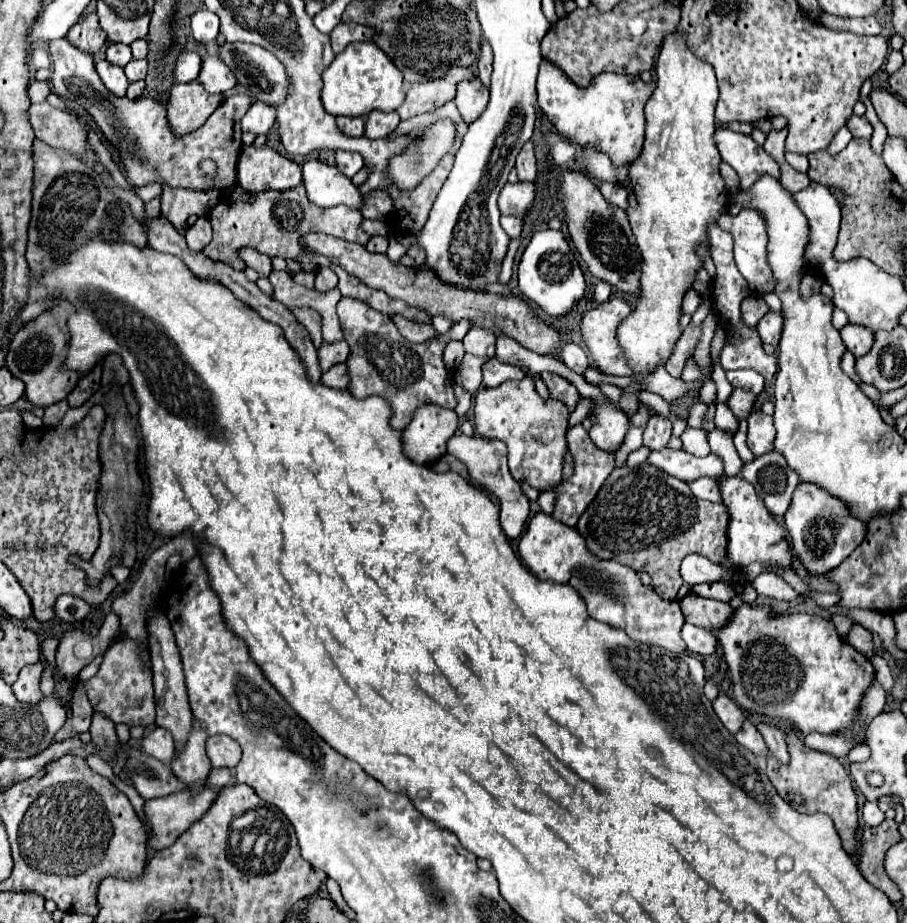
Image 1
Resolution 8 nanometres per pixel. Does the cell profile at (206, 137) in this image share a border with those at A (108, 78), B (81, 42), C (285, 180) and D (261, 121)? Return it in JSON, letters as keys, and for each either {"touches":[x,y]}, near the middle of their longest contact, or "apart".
{"A":{"touches":[104,84]},"B":{"touches":[78,47]},"C":{"touches":[236,164]},"D":{"touches":[243,115]}}

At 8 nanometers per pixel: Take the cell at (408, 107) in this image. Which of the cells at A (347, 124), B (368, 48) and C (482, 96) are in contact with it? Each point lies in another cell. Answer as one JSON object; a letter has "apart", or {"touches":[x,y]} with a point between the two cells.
{"A":"apart","B":{"touches":[404,98]},"C":{"touches":[459,83]}}

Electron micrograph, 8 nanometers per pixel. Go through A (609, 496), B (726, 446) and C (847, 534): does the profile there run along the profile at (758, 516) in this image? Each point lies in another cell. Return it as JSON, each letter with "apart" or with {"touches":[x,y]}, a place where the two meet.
{"A":{"touches":[725,534]},"B":{"touches":[730,476]},"C":{"touches":[791,547]}}

